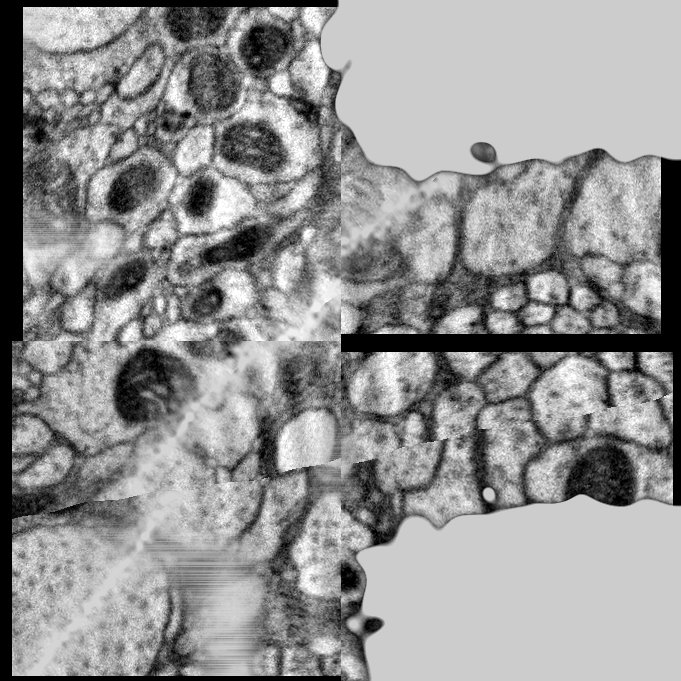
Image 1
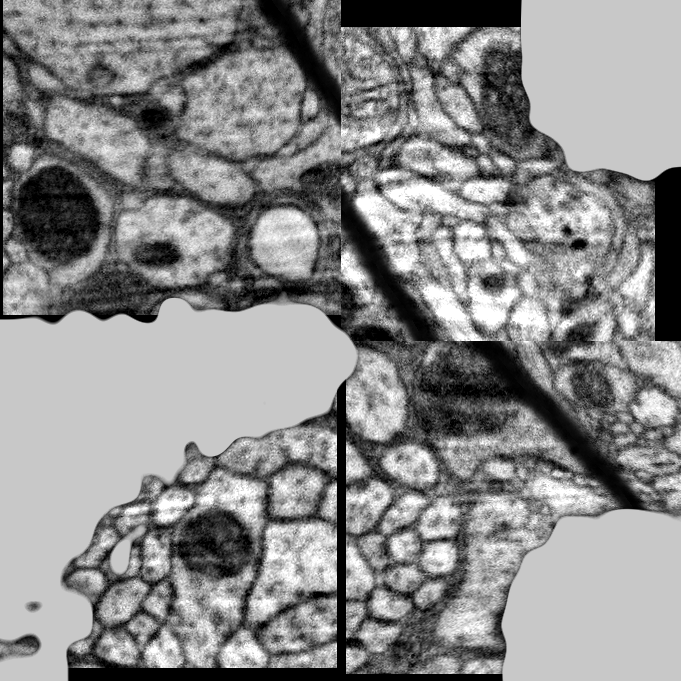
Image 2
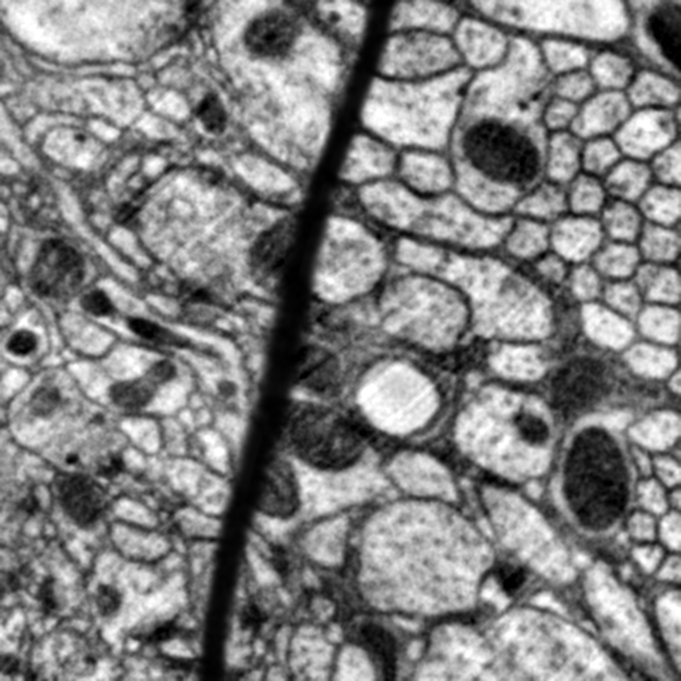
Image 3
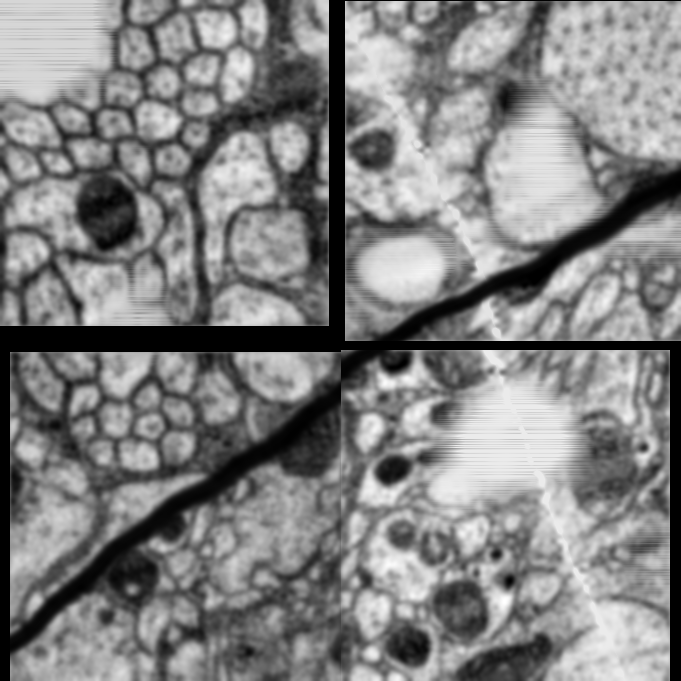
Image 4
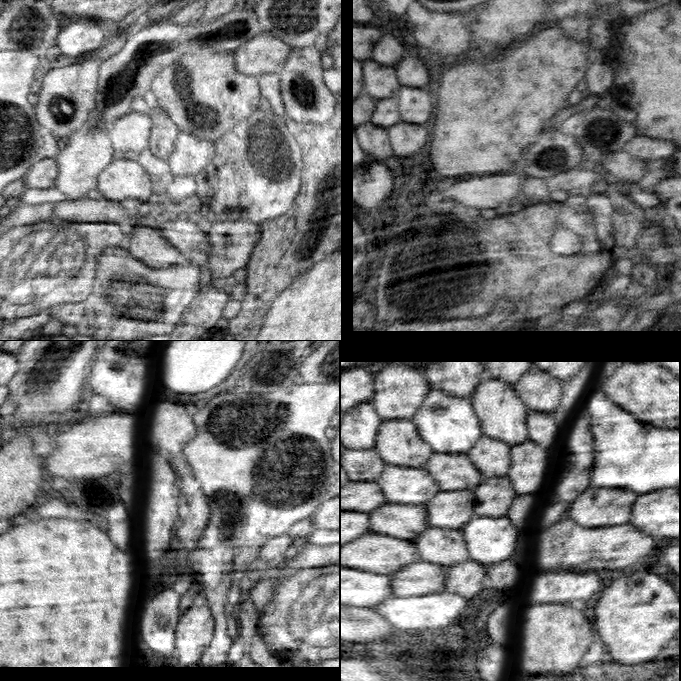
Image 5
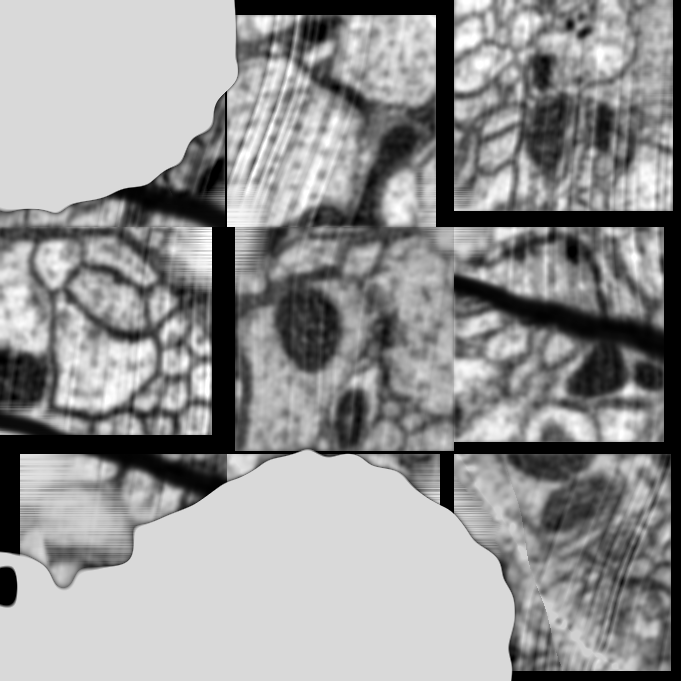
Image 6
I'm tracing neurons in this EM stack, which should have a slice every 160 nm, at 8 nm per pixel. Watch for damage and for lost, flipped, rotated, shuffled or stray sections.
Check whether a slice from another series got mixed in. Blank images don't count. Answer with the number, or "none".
none

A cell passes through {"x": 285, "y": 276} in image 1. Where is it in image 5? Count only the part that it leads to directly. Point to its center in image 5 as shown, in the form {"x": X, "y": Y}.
{"x": 75, "y": 39}

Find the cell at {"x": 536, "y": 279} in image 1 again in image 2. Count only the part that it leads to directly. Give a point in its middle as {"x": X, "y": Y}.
{"x": 437, "y": 557}

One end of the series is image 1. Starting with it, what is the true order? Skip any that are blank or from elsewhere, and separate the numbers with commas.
1, 4, 5, 3, 6, 2

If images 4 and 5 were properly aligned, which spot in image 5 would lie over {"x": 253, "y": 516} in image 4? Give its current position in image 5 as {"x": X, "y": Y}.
{"x": 530, "y": 232}

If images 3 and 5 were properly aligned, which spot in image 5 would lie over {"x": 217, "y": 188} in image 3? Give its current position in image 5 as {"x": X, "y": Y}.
{"x": 542, "y": 212}

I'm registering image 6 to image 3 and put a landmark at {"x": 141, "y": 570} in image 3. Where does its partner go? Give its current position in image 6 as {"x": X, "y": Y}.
{"x": 489, "y": 167}

